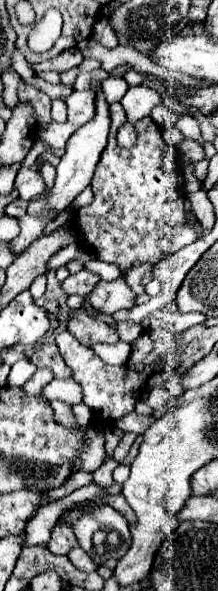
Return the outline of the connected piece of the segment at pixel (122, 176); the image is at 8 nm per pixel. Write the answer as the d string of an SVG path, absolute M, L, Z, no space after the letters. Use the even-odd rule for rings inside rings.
M112 103L110 115L112 127L108 145L90 183L94 189L94 201L76 209L76 227L80 229L82 241L98 259L114 263L122 271L114 281L98 281L86 297L94 309L106 315L136 305L136 293L126 285L126 271L130 267L140 263L156 265L162 257L176 253L198 239L196 231L186 225L184 191L178 183L178 155L174 155L174 149L164 141L160 127L150 117L136 121L138 143L132 149L120 149L116 145L116 133L126 123L126 113L120 103Z

